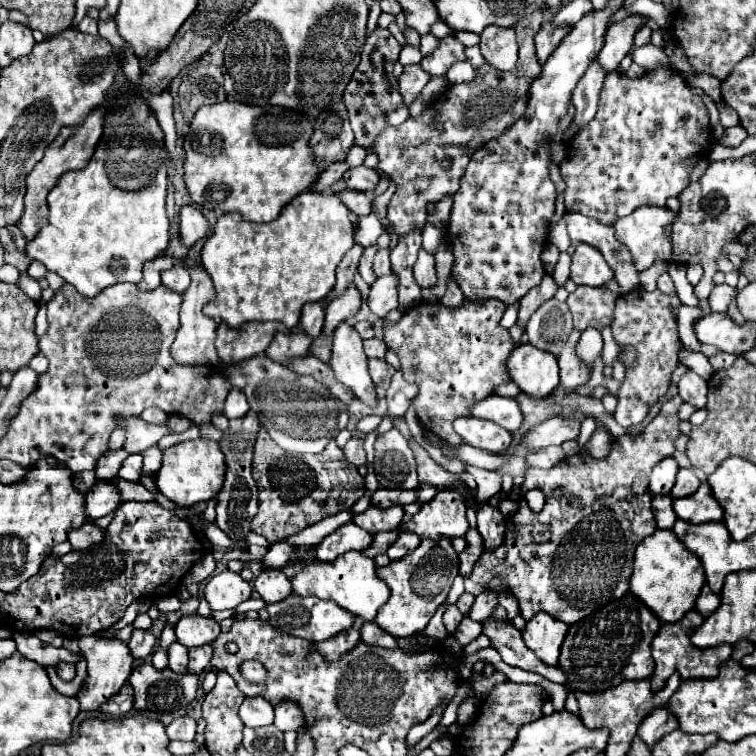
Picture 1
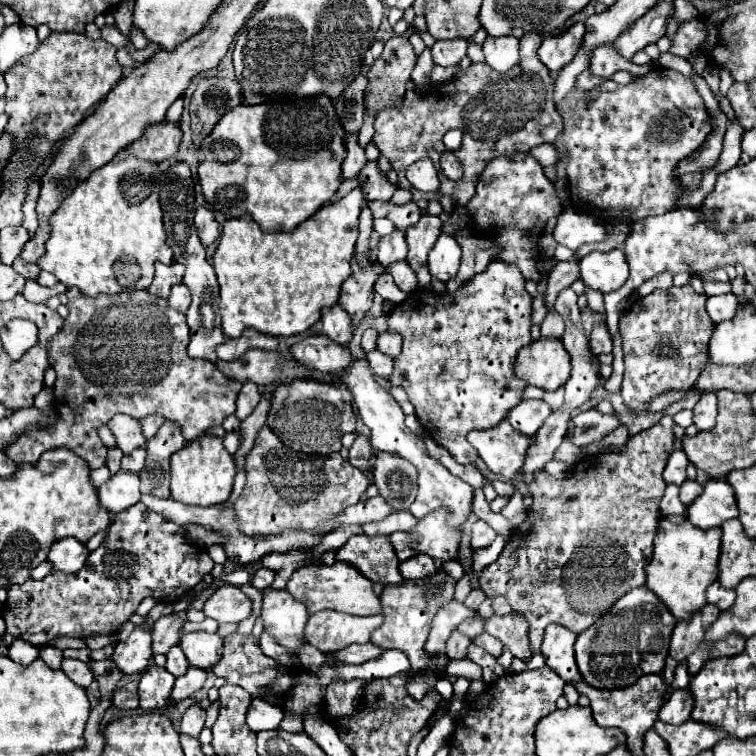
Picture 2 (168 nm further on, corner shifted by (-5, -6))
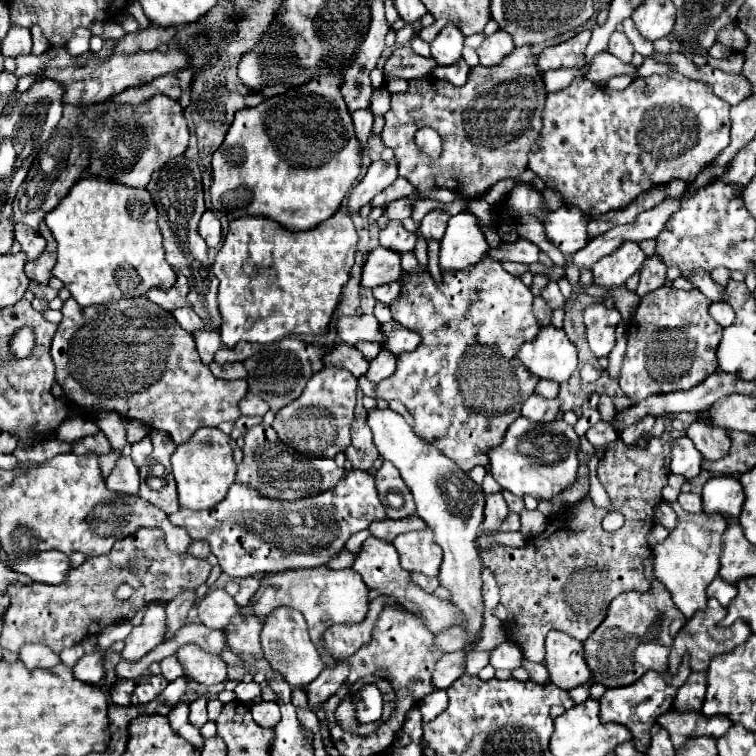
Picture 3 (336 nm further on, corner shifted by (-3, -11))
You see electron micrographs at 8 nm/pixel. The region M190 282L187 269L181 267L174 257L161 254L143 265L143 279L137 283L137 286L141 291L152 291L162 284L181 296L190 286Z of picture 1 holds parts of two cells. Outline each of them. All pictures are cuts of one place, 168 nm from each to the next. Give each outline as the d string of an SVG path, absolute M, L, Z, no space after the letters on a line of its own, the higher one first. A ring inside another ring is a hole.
M168 255L159 256L153 260L147 261L143 265L143 279L137 283L137 286L141 291L152 291L157 289L161 285L161 274L163 271L172 269L176 264L174 257L168 257Z
M177 262L172 269L163 271L161 274L161 284L179 293L179 296L185 293L188 286L190 286L190 282L191 278L187 269L181 267Z

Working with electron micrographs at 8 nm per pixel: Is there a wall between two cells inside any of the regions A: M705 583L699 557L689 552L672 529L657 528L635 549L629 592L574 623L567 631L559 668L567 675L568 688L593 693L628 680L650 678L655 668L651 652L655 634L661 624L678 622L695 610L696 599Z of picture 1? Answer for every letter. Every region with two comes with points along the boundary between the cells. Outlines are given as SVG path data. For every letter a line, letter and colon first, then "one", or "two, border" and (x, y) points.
A: two, border (629, 592), (636, 596), (661, 623)

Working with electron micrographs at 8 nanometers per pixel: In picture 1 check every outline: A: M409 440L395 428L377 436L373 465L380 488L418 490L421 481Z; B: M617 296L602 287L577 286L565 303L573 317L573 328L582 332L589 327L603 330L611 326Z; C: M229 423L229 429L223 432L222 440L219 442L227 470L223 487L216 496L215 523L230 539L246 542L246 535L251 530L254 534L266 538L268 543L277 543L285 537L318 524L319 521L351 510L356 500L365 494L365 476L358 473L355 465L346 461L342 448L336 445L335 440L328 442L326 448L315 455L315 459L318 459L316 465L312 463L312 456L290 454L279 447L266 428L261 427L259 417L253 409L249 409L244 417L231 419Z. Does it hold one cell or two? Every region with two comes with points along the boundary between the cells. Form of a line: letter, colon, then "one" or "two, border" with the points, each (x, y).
A: one
B: one
C: two, border (260, 426), (251, 458), (251, 477), (257, 488), (257, 510), (249, 524), (250, 529)

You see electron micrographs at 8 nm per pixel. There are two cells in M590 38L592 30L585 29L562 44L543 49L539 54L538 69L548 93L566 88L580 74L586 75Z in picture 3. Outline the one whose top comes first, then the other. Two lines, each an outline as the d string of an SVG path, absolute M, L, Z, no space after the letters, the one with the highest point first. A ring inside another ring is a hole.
M592 30L579 31L573 38L543 49L537 58L538 69L545 71L557 71L558 69L573 68L580 71L588 66L587 49L588 42L592 38Z
M588 67L580 69L580 71L573 68L558 69L557 71L545 71L542 73L543 85L547 92L562 90L573 82L576 76L580 74L586 75Z

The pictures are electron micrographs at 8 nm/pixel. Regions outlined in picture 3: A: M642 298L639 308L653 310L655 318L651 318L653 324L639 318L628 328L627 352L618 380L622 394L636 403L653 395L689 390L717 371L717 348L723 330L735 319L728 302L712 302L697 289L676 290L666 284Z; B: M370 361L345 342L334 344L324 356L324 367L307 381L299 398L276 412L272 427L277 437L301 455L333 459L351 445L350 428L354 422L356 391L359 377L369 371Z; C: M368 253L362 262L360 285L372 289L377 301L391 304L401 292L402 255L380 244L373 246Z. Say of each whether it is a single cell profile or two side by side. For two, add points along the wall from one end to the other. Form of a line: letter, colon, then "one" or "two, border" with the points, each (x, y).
A: two, border (712, 302), (708, 307), (708, 313), (724, 328)
B: two, border (324, 365), (329, 364), (346, 369), (358, 378)
C: two, border (399, 281), (393, 280), (371, 288)

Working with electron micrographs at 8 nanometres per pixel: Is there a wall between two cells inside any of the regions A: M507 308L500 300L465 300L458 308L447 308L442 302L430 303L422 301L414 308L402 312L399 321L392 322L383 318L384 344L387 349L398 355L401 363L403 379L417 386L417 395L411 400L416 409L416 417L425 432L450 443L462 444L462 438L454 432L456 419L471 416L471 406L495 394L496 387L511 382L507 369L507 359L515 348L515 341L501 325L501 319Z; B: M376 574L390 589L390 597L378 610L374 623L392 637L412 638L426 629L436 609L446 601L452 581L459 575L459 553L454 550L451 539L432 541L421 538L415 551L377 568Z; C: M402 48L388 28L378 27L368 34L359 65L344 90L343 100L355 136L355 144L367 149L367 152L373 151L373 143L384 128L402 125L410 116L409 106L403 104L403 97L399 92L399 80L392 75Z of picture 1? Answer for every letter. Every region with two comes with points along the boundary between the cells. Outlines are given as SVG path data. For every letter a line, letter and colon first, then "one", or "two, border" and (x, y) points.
A: one
B: one
C: one

